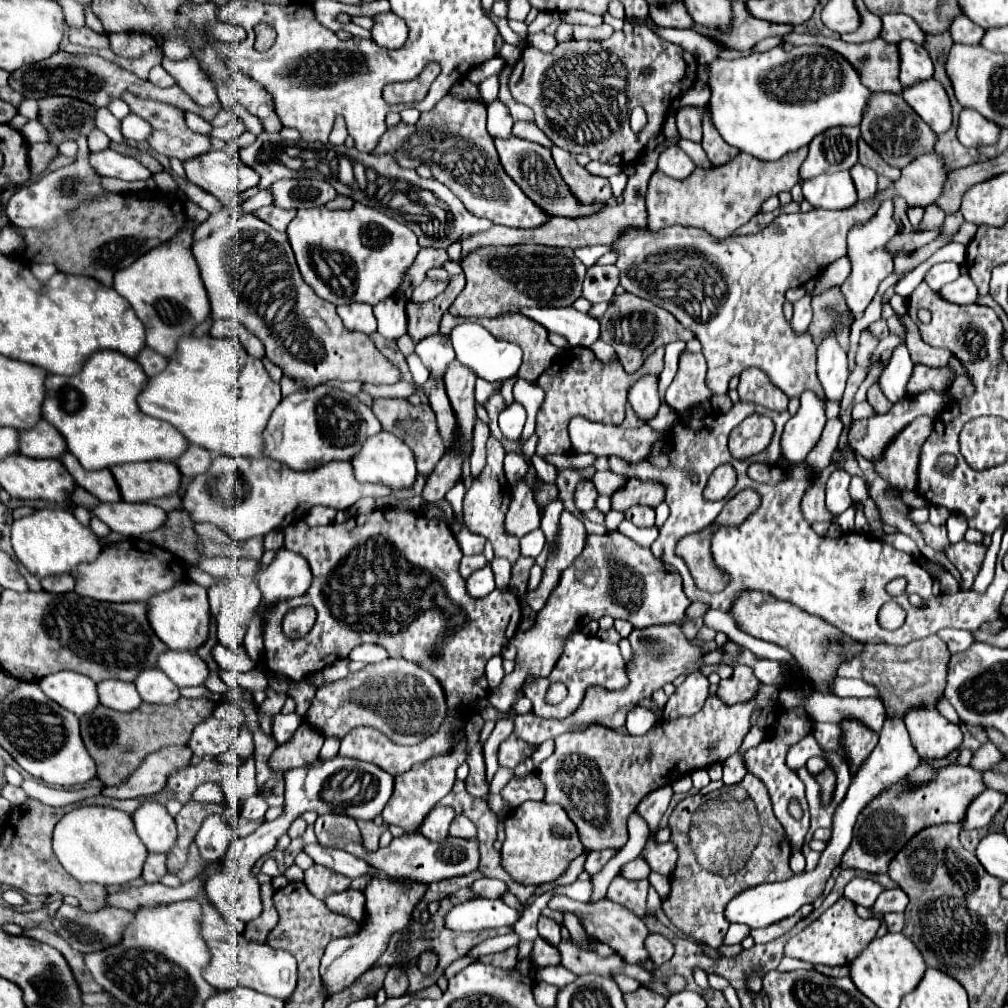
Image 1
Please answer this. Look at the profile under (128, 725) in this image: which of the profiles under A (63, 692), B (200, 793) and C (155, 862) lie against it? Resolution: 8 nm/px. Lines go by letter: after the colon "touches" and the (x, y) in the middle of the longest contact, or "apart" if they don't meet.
A: touches (91, 711)
B: apart
C: apart

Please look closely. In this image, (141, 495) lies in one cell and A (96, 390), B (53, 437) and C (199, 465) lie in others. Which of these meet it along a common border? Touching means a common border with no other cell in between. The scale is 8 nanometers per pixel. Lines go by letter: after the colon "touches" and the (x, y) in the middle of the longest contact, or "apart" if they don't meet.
A: touches (143, 461)
B: apart
C: touches (178, 468)

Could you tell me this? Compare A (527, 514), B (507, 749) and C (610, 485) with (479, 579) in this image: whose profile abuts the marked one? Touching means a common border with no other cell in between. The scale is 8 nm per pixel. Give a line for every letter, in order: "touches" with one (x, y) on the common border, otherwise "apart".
A: apart
B: apart
C: apart

